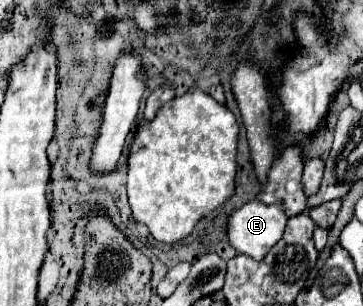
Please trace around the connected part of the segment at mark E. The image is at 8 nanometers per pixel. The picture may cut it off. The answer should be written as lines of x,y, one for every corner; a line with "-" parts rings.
251,201
237,209
229,219
229,243
237,253
261,261
267,251
283,237
287,215
283,205
263,205

